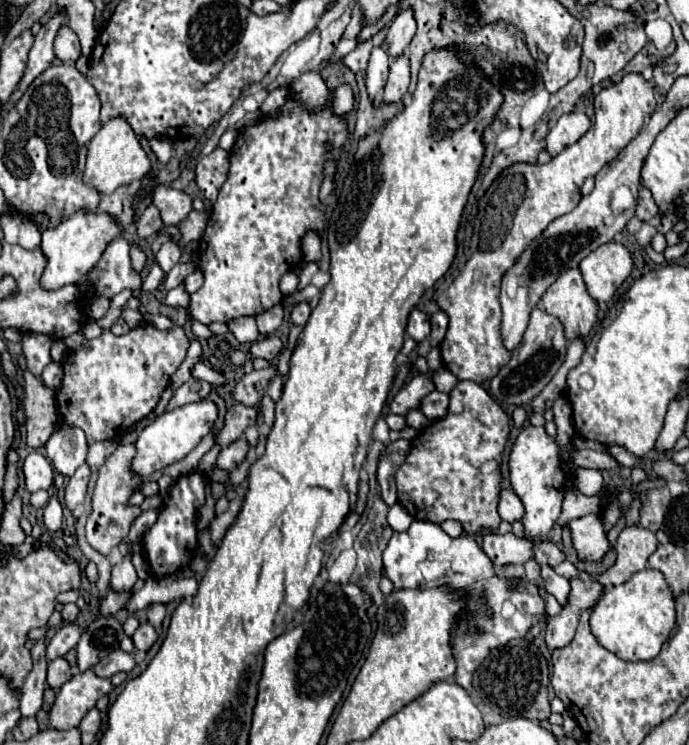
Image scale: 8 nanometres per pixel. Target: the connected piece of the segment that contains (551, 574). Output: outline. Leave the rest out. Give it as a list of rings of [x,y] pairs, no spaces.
[[[543,565],[541,567],[541,577],[545,583],[545,589],[557,597],[557,601],[563,601],[563,597],[567,597],[567,579],[557,575],[553,567]]]

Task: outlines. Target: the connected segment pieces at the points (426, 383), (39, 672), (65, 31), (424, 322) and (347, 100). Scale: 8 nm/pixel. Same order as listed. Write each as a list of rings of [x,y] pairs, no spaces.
[[[431,373],[417,375],[405,387],[401,387],[399,393],[393,397],[393,401],[389,403],[389,411],[397,413],[397,415],[407,415],[409,411],[417,409],[419,403],[421,403],[421,399],[435,389],[433,383],[431,383],[431,379],[429,379],[429,375]]]
[[[45,637],[35,641],[35,645],[31,649],[33,671],[27,675],[25,685],[21,689],[21,707],[19,709],[21,709],[23,717],[37,715],[37,711],[41,709],[41,703],[43,703],[43,689],[45,689],[45,681],[47,681],[47,663],[43,661],[43,653],[45,653]]]
[[[61,25],[55,35],[55,55],[65,63],[75,63],[81,55],[79,37],[67,25]]]
[[[413,309],[411,315],[409,315],[409,321],[407,321],[407,329],[405,333],[415,339],[417,343],[427,339],[429,337],[429,331],[431,331],[431,325],[429,325],[429,317],[425,313],[421,313],[419,309]]]
[[[341,85],[341,87],[335,89],[333,109],[335,109],[337,115],[345,115],[353,109],[353,89],[351,89],[351,85]]]

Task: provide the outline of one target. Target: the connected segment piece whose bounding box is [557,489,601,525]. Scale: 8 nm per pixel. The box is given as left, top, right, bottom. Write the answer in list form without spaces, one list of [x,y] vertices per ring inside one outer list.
[[[569,489],[563,497],[563,513],[559,517],[559,525],[567,525],[567,521],[575,517],[583,517],[589,513],[599,513],[601,499],[597,495],[583,495],[579,489]]]

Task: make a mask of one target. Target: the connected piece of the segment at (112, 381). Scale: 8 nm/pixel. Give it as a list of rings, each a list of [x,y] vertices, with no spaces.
[[[151,323],[139,325],[125,335],[115,335],[105,331],[103,335],[85,341],[87,347],[73,349],[63,359],[63,383],[55,393],[59,425],[61,427],[79,427],[85,431],[87,443],[93,445],[97,441],[119,441],[135,423],[145,419],[157,405],[161,393],[169,387],[171,375],[183,363],[189,339],[185,337],[181,327],[173,327],[171,331],[159,331]]]

